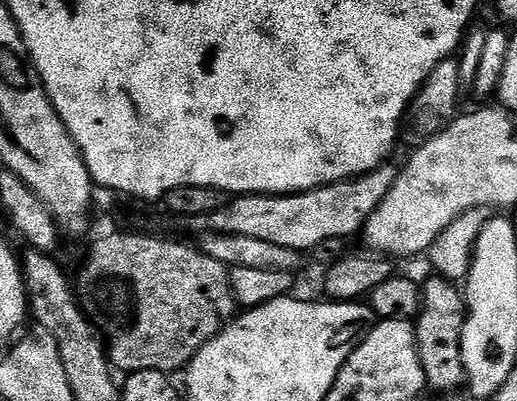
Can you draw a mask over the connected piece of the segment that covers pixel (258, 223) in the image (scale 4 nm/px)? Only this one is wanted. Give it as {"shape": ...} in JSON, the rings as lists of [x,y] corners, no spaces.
{"shape":[[[392,163],[379,165],[378,168],[370,170],[369,173],[362,177],[353,177],[347,181],[339,181],[333,185],[324,185],[320,189],[311,189],[308,193],[289,193],[287,195],[240,195],[235,199],[229,200],[216,213],[209,213],[207,217],[195,218],[194,225],[204,229],[208,225],[207,232],[212,235],[246,235],[250,239],[266,239],[266,243],[278,243],[282,247],[290,247],[301,251],[311,251],[315,245],[322,243],[322,239],[338,239],[343,237],[351,239],[352,236],[359,234],[363,230],[364,224],[370,219],[370,215],[374,215],[374,211],[378,207],[378,203],[382,203],[382,199],[386,199],[386,195],[390,195],[390,187],[394,187],[396,182],[397,166],[392,166]]]}

